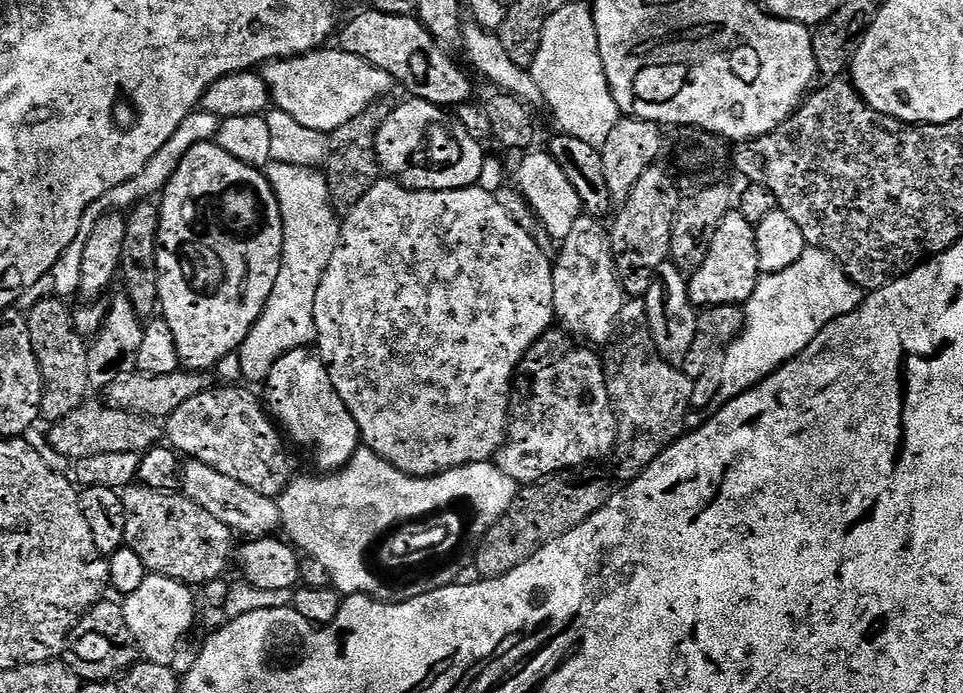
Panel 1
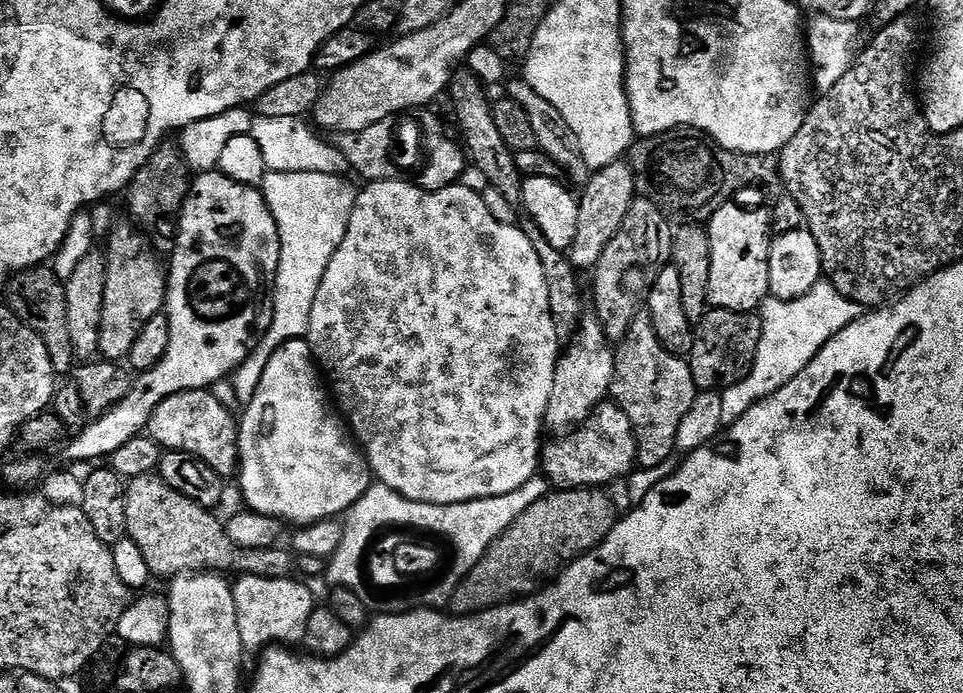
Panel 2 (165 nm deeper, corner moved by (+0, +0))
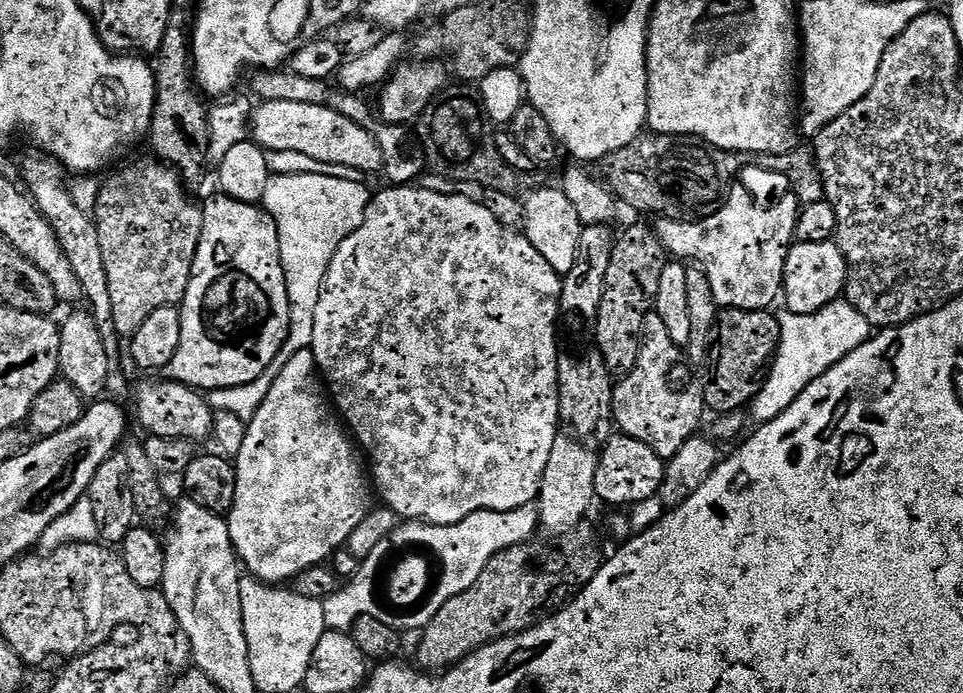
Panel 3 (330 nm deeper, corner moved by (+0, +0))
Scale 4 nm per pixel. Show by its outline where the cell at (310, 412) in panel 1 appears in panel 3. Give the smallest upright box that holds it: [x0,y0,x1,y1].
[226,349,370,586]

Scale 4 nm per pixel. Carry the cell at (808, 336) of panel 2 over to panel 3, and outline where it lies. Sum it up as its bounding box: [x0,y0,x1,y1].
[750,298,874,425]

